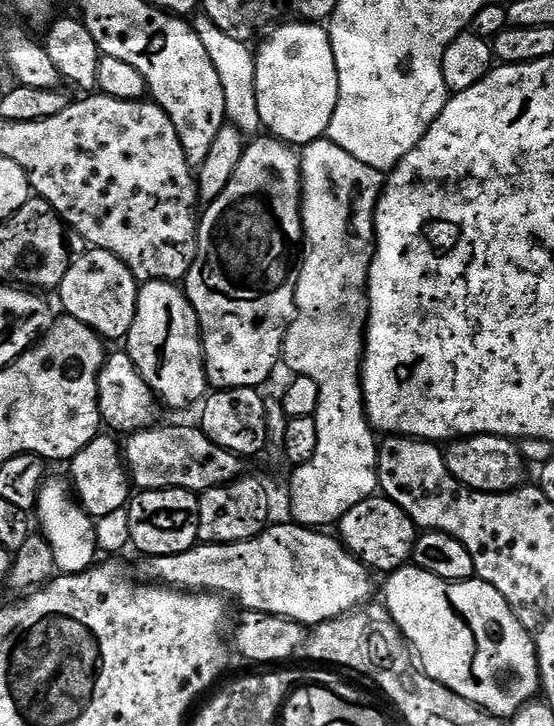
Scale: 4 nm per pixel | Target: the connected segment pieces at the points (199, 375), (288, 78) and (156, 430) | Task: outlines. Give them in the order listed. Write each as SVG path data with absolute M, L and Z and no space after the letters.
M167 280L141 283L139 290L134 322L126 337L128 357L163 403L165 400L172 408L199 405L209 395L210 385L204 369L204 341L192 303Z
M284 22L272 34L255 53L258 114L275 139L293 146L312 144L327 133L338 102L332 40L320 22Z
M172 424L169 428L153 426L133 432L123 441L122 455L128 469L131 483L141 492L162 490L163 488L185 488L197 494L217 488L220 484L231 484L245 475L245 461L233 452L222 450L199 427L179 428Z

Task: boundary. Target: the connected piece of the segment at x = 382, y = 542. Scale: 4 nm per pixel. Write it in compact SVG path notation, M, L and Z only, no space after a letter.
M383 498L363 500L354 506L354 510L348 511L339 521L339 528L339 537L347 550L360 559L361 563L373 571L380 570L383 574L396 571L411 559L418 535L416 525L406 512L394 502Z

